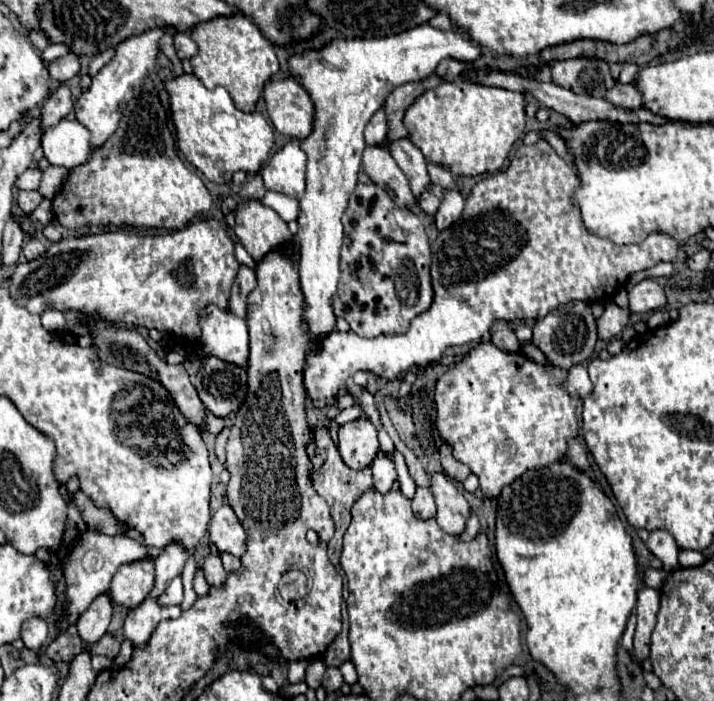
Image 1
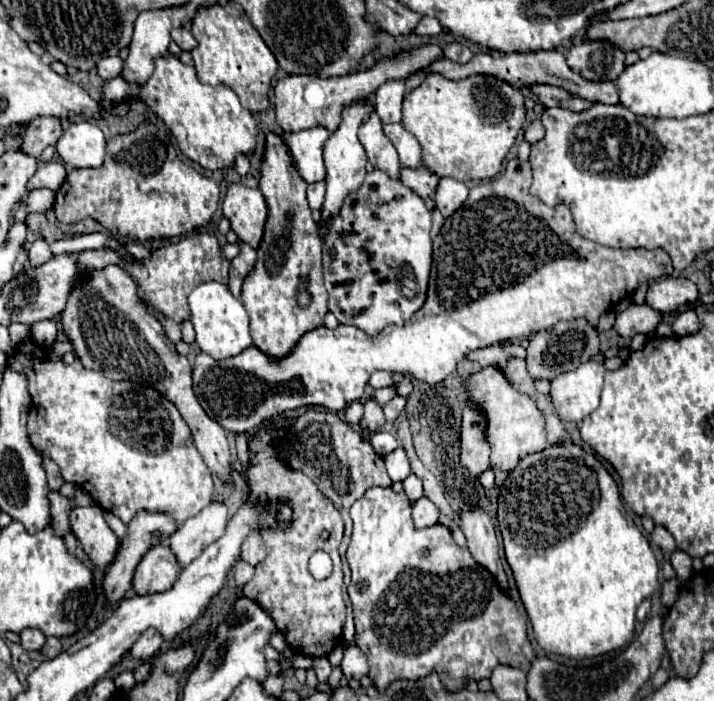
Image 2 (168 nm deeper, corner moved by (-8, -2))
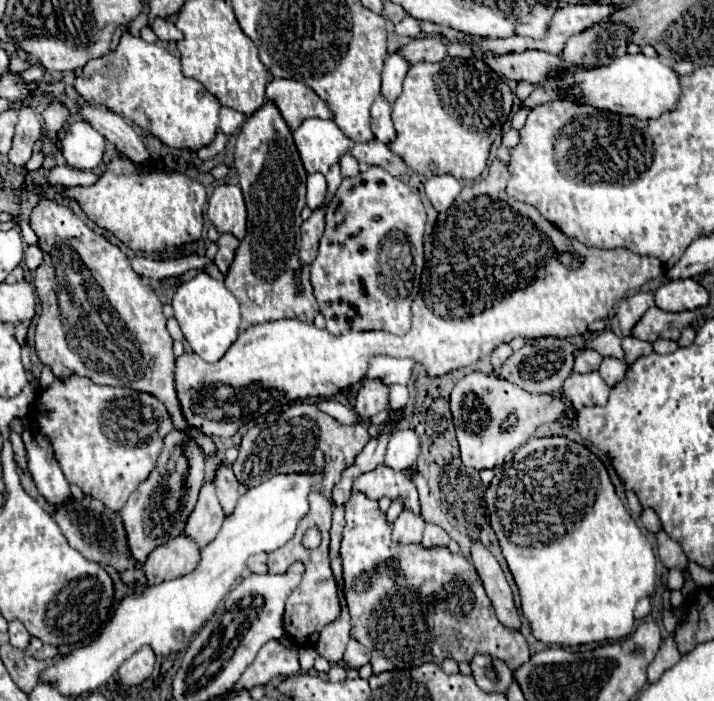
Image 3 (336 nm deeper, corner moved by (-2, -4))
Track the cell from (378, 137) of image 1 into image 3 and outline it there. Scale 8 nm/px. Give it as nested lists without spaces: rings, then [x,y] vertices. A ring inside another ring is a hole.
[[[393,52],[385,58],[385,68],[383,68],[383,76],[381,76],[381,96],[385,96],[391,104],[401,94],[401,84],[405,80],[407,70],[409,70],[407,60],[403,60],[403,56],[399,56],[397,52]]]

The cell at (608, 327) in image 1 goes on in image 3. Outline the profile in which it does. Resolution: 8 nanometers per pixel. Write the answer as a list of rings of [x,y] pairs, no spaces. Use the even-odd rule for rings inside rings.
[[[649,308],[641,320],[633,326],[631,336],[645,340],[645,342],[655,342],[657,338],[669,338],[677,340],[681,330],[689,326],[695,318],[695,312],[685,310],[685,312],[663,312],[659,308]]]

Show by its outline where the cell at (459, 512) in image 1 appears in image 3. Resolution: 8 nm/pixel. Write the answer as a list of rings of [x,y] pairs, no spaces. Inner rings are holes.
[[[481,540],[471,542],[471,562],[475,564],[475,570],[485,586],[487,596],[493,602],[493,608],[497,612],[499,622],[503,622],[509,628],[519,628],[519,614],[513,602],[511,588],[505,580],[505,574],[493,554],[481,544]]]

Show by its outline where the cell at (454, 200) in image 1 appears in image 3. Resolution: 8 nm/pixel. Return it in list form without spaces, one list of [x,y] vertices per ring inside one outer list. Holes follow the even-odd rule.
[[[441,174],[441,176],[433,176],[425,182],[425,192],[427,192],[427,198],[431,200],[433,208],[437,212],[443,212],[459,196],[461,184],[451,174]]]

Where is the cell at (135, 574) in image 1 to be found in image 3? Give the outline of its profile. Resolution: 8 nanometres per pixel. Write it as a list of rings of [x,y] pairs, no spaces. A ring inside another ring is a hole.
[[[177,536],[161,548],[155,548],[143,564],[147,584],[161,584],[165,580],[175,580],[189,574],[199,562],[199,546],[187,538]]]

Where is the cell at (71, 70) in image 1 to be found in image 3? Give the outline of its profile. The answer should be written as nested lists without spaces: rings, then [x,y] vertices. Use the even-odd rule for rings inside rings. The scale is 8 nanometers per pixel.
[[[35,64],[29,70],[25,70],[21,76],[23,76],[25,82],[41,82],[43,80],[43,74],[45,74],[45,68],[41,64]]]

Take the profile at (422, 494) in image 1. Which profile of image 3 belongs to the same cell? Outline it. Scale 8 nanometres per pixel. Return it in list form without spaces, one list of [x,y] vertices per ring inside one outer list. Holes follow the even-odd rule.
[[[405,510],[397,520],[393,528],[393,540],[399,544],[411,544],[411,542],[421,542],[425,528],[425,520],[421,514]]]

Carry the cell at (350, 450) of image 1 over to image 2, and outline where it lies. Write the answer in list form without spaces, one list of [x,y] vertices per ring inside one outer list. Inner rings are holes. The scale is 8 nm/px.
[[[369,398],[363,402],[365,406],[365,414],[361,420],[361,428],[365,432],[365,436],[381,430],[381,426],[385,424],[385,416],[383,416],[383,408],[375,402],[375,398]]]

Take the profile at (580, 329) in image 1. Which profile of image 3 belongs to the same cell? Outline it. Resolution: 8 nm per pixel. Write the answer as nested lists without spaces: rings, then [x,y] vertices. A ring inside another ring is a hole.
[[[545,336],[545,338],[535,338],[533,342],[525,344],[521,350],[513,352],[513,356],[499,368],[499,374],[511,384],[517,384],[527,392],[557,394],[565,378],[573,372],[573,360],[575,360],[573,344],[569,344],[565,338]]]

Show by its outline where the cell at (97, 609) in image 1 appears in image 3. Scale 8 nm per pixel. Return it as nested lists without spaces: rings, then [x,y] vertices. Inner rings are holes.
[[[173,430],[165,436],[165,446],[159,454],[159,462],[151,476],[129,496],[121,510],[121,520],[127,532],[127,544],[133,560],[143,564],[147,556],[167,540],[183,534],[185,522],[197,502],[197,494],[203,486],[205,458],[201,448],[181,430]]]

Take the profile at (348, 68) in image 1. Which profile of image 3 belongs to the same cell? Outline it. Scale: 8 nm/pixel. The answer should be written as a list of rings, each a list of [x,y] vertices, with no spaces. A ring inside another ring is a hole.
[[[349,152],[341,154],[339,166],[341,166],[341,176],[343,176],[343,178],[347,178],[347,176],[357,176],[357,174],[359,174],[359,162],[353,160],[353,156],[349,156]]]

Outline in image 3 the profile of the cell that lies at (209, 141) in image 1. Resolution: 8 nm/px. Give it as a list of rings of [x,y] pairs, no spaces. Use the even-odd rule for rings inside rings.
[[[129,32],[121,36],[121,42],[115,52],[109,52],[101,58],[87,62],[87,66],[81,68],[81,72],[77,72],[75,90],[85,98],[85,102],[107,106],[111,112],[117,112],[133,120],[137,126],[157,136],[163,144],[177,150],[187,148],[191,152],[197,152],[209,146],[219,132],[219,110],[221,110],[219,100],[201,82],[183,76],[179,58],[171,56],[163,46],[147,44],[145,40],[131,36]]]

